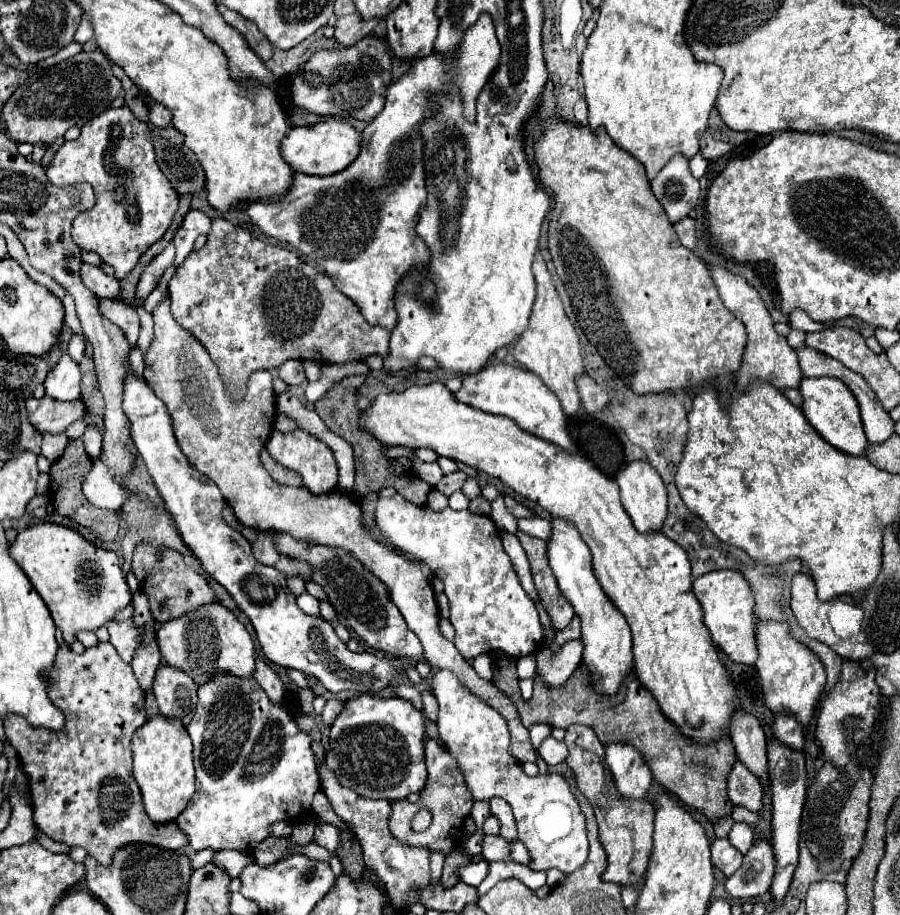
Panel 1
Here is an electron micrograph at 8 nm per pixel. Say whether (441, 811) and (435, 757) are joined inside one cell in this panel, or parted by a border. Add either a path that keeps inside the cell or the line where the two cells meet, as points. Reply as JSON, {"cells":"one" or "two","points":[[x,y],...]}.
{"cells":"one","points":[[430,785]]}

